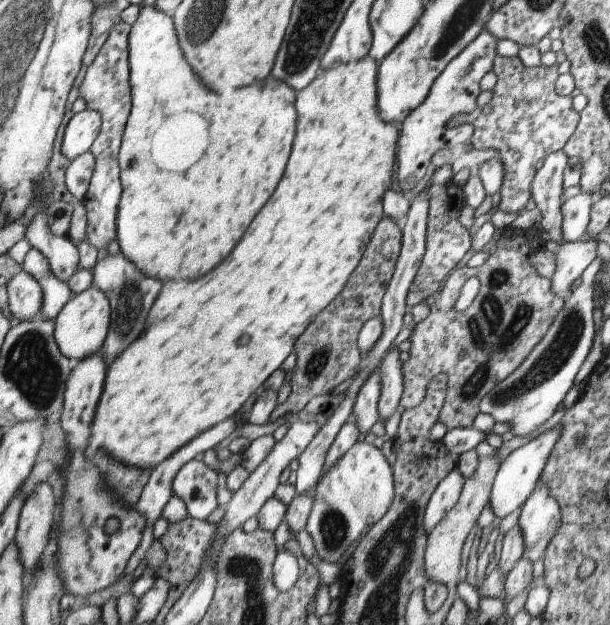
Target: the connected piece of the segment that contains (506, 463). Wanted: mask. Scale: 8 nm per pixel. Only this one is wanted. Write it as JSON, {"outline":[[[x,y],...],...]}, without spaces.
{"outline":[[[556,422],[546,432],[542,432],[538,438],[528,440],[528,443],[510,452],[499,463],[488,499],[488,506],[490,506],[490,510],[492,510],[494,516],[502,519],[507,514],[510,514],[510,512],[514,512],[534,492],[535,483],[539,479],[544,463],[548,456],[550,456],[552,448],[554,448],[556,440],[558,440],[558,436],[560,436],[560,422]]]}

